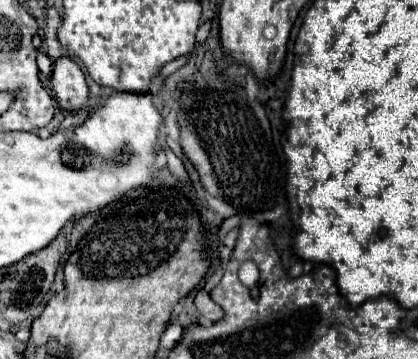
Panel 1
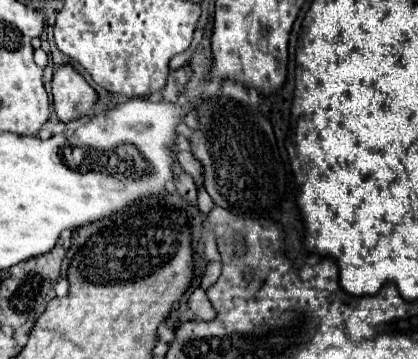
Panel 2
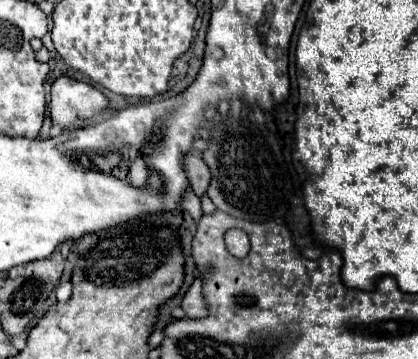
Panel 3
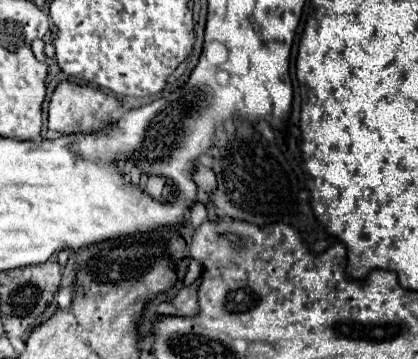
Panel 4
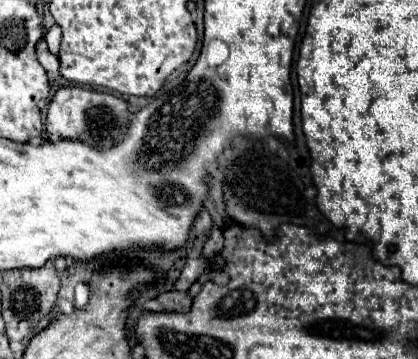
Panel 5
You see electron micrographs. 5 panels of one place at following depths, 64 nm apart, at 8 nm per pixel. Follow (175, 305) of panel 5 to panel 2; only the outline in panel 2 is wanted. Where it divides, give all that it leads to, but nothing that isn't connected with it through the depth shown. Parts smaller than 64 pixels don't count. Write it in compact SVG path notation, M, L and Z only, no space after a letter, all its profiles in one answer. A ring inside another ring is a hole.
M198 288L192 296L190 296L190 310L194 312L194 316L198 320L214 320L216 318L216 310L212 308L206 292L202 288Z

